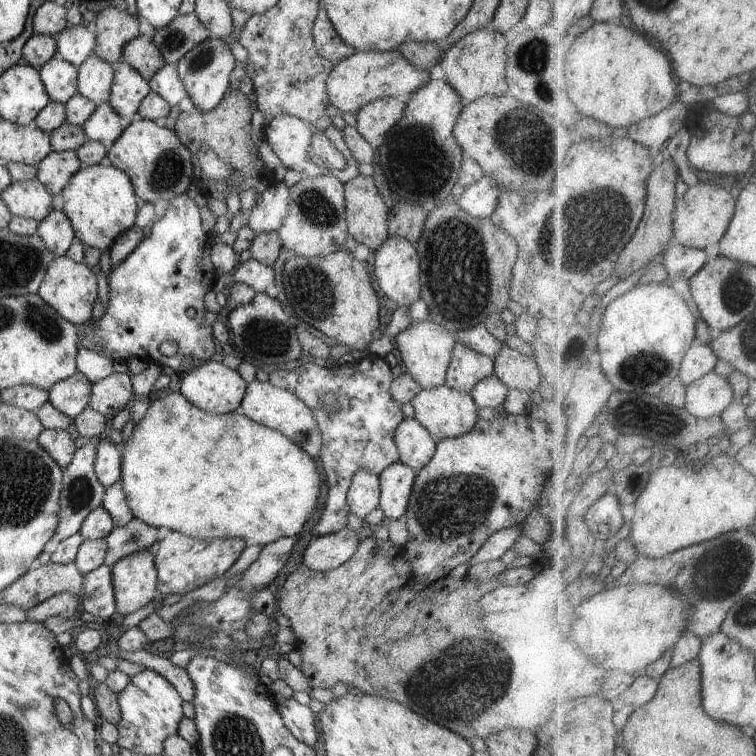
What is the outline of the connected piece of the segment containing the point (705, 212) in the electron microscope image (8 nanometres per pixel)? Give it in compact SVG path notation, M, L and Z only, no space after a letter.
M699 182L696 186L689 187L686 194L677 200L677 212L674 214L677 242L713 252L719 249L730 225L733 224L738 208L734 194L726 189L721 184L706 182Z

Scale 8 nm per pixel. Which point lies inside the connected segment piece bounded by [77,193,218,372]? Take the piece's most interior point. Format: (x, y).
(156, 293)

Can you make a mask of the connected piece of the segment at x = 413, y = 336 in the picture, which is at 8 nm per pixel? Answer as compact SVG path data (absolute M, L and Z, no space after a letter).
M432 318L424 319L422 322L414 321L404 331L395 334L393 343L403 370L410 372L412 378L422 386L422 389L445 384L445 375L452 358L452 350L457 342L453 334L448 332L444 326L436 324Z

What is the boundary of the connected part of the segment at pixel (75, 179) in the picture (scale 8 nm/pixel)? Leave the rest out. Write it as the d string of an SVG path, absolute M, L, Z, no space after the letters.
M100 163L78 170L67 182L58 200L58 206L68 216L75 236L86 247L95 246L103 252L109 250L122 232L135 226L140 203L128 174L114 165Z

